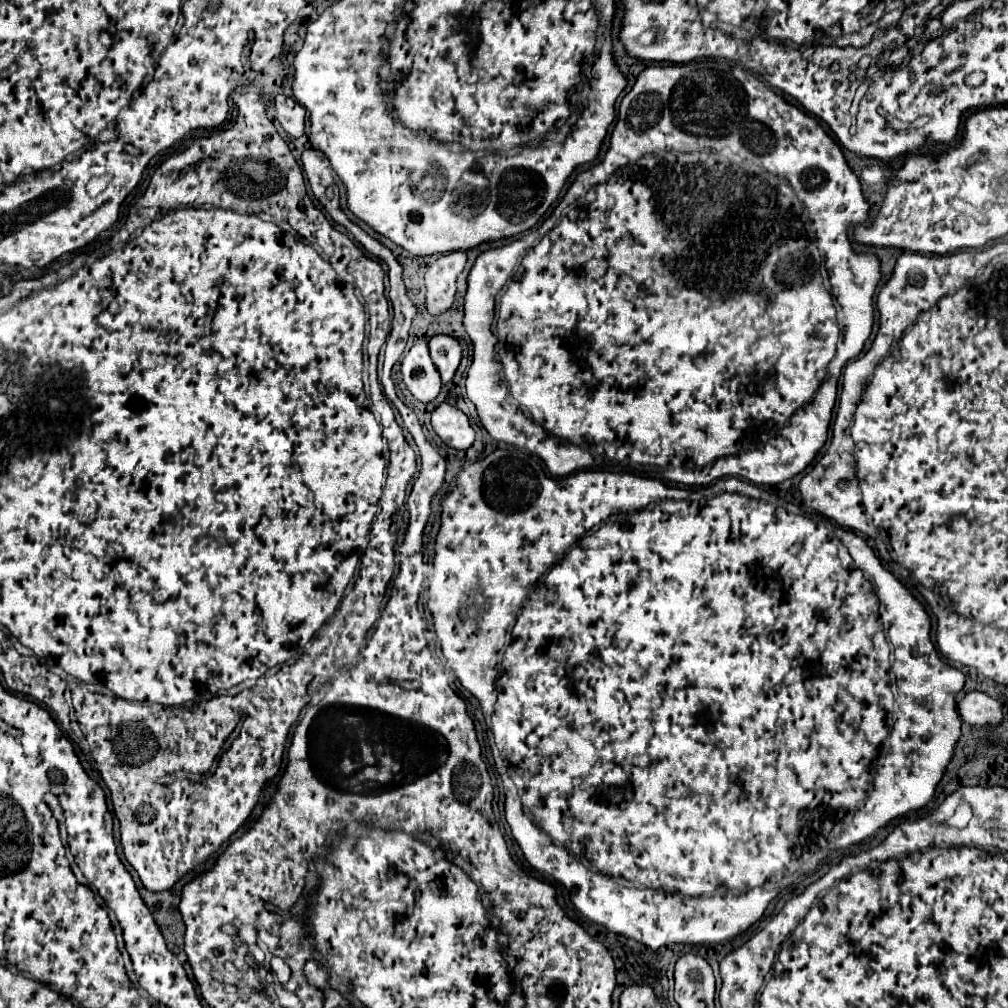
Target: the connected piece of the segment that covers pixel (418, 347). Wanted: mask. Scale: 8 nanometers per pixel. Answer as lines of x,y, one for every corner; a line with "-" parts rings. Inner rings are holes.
426,342
414,344
404,354
400,370
404,376
404,384
408,386
408,390
412,392
414,398
418,398
420,402
432,402
438,396
438,392
442,388
442,380
428,354

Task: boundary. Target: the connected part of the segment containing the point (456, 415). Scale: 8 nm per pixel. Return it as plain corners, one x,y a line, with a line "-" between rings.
442,402
432,410
432,428
442,438
442,442
456,450
468,450
474,442
474,430
468,422
468,416
458,410
456,406
450,406

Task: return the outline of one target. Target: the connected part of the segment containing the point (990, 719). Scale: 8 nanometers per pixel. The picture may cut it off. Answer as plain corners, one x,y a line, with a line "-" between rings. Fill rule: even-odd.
966,692
958,702
958,712
964,722
976,726
996,726
1002,722
1002,706
984,692

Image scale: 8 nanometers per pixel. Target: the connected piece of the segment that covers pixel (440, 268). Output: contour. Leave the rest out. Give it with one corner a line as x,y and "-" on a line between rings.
450,252
430,264
425,274
426,308
430,314
436,316
452,306
456,294
456,276
464,270
464,264
464,252

